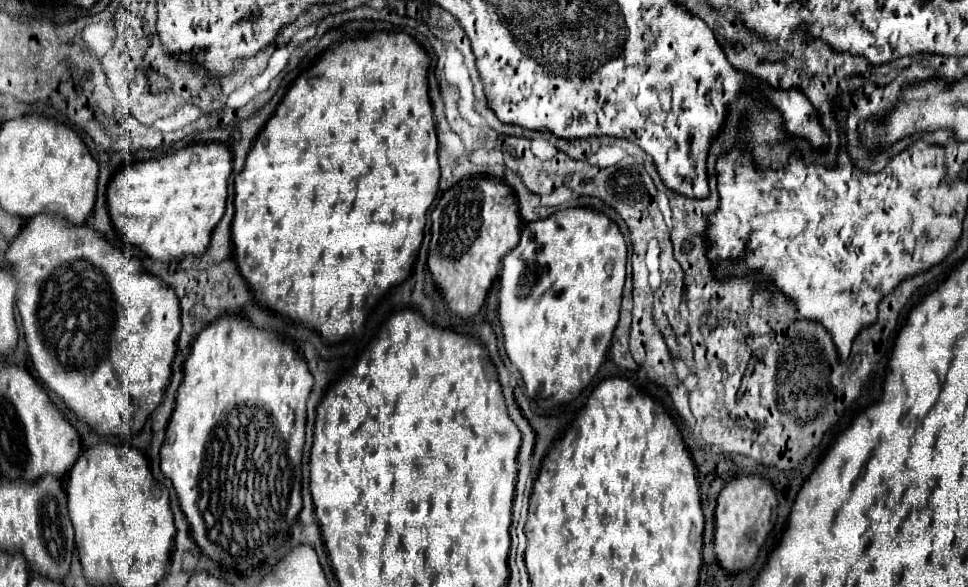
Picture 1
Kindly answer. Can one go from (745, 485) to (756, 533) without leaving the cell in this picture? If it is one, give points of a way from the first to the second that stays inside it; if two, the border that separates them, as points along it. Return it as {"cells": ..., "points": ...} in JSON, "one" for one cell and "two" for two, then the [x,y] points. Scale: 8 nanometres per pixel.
{"cells":"one","points":[[751,509]]}

